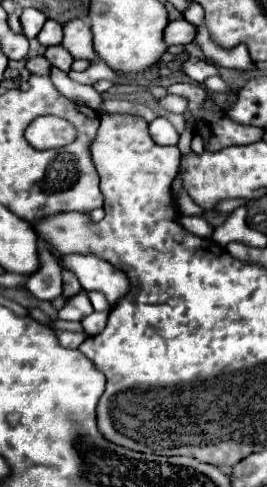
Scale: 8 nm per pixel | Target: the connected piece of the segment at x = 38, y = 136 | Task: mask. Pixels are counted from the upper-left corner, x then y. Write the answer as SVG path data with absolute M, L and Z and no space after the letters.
M42 116L42 118L36 118L26 128L24 136L36 150L50 150L50 148L60 148L72 142L76 138L76 130L64 118Z

